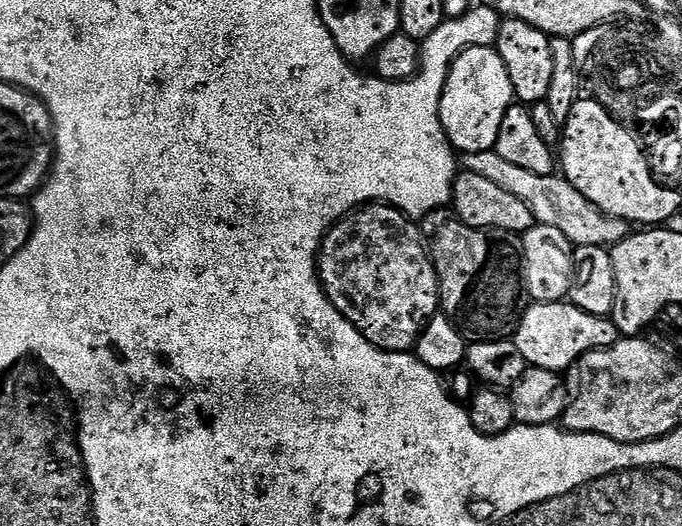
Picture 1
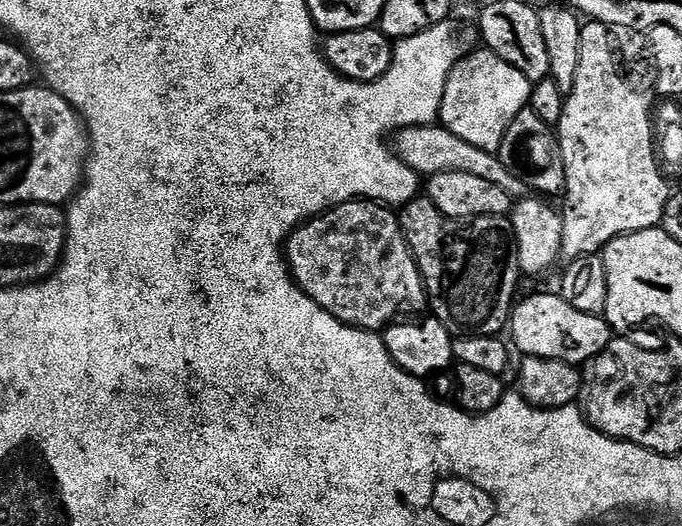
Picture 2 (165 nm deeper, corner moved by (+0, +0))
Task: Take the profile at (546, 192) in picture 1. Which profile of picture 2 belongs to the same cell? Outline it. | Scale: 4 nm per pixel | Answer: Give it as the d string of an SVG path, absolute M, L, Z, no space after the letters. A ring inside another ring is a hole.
M424 124L421 128L401 128L399 132L395 133L390 147L398 159L406 162L406 166L410 166L413 172L421 177L427 178L447 172L474 174L478 178L484 179L485 182L494 182L494 186L502 186L502 190L506 190L508 195L513 198L525 195L524 183L518 178L514 178L514 174L510 174L510 170L506 170L506 166L502 166L497 153L487 152L479 149L478 146L472 146L470 142L458 138L446 127Z

